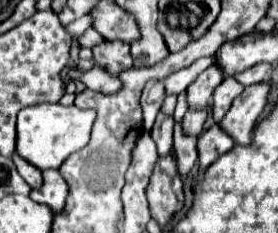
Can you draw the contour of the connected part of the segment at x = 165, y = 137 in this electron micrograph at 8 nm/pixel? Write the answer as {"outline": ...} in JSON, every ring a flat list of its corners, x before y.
{"outline":[[163,112,157,114,157,120,151,128,151,136,157,144,157,152,159,156,165,156,171,152,171,146,173,146,173,116,165,116]]}

